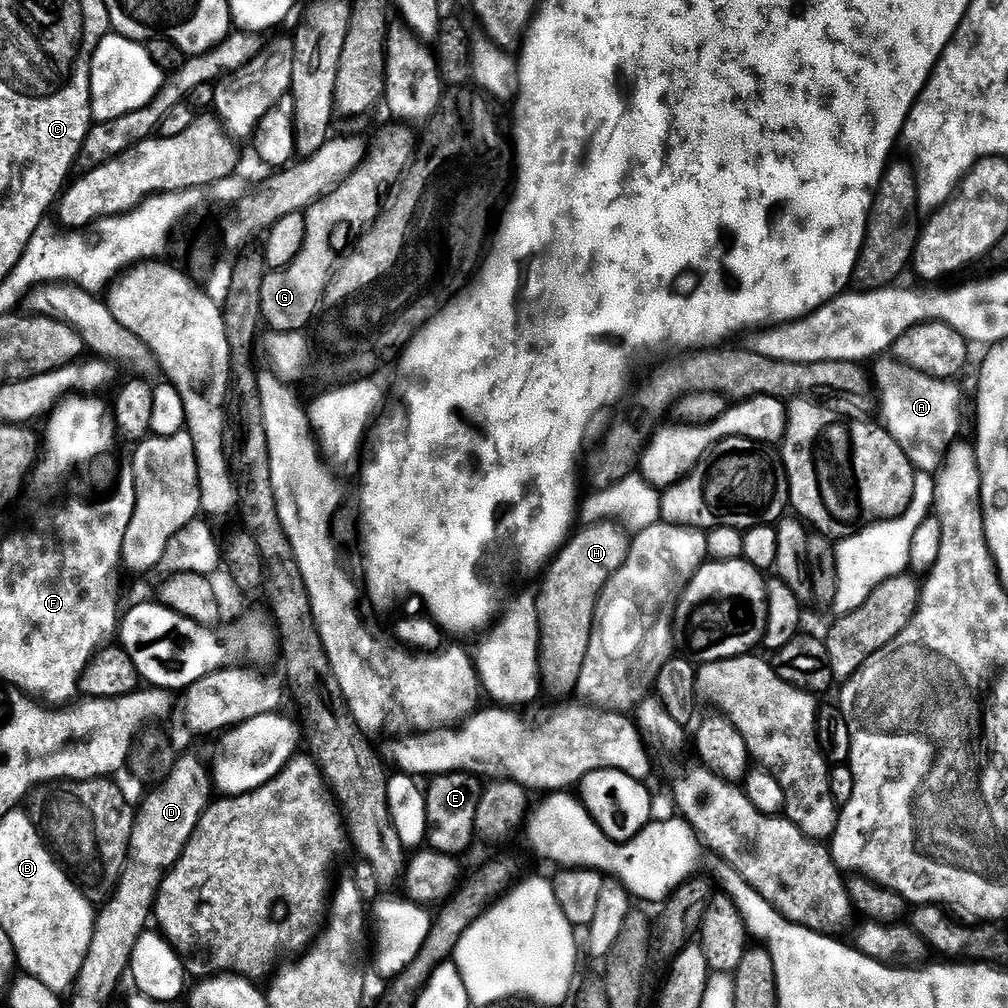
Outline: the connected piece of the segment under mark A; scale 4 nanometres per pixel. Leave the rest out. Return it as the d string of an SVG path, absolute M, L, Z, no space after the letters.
M892 356L879 357L873 366L883 425L917 471L937 473L946 458L943 451L951 446L962 426L961 390L955 381L938 379Z

